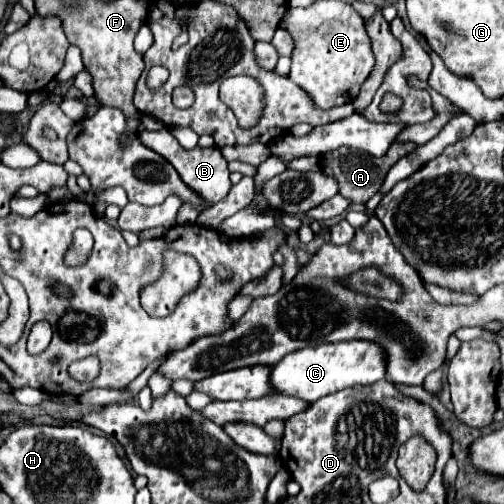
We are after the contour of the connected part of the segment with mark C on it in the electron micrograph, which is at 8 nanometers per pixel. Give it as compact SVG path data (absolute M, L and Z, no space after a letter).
M349 339L339 343L323 343L319 347L307 347L285 355L271 373L271 383L275 393L291 393L295 397L305 397L313 403L323 395L335 393L353 385L371 385L385 379L387 353L385 349L367 339Z

